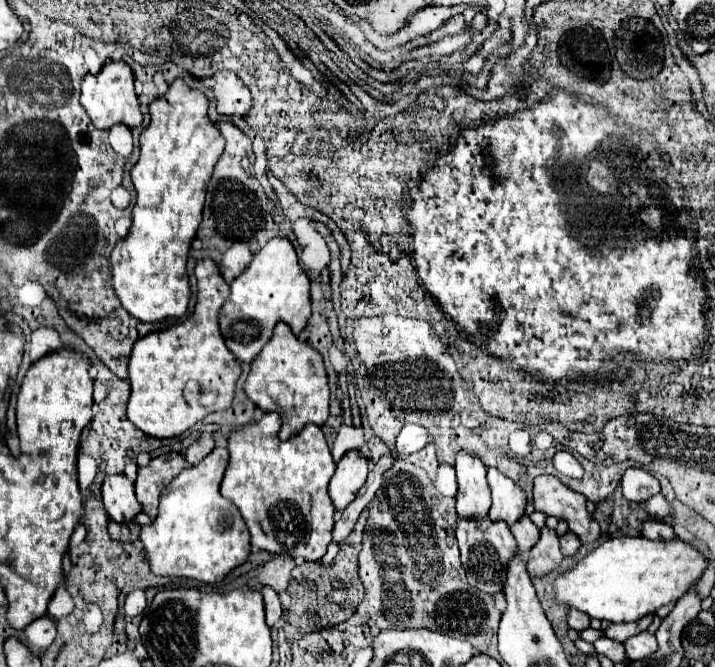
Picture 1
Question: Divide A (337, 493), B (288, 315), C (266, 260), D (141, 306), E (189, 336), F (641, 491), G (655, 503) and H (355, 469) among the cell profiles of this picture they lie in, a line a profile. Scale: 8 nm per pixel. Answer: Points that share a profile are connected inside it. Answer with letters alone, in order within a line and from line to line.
A H
B C
D
E
F
G

